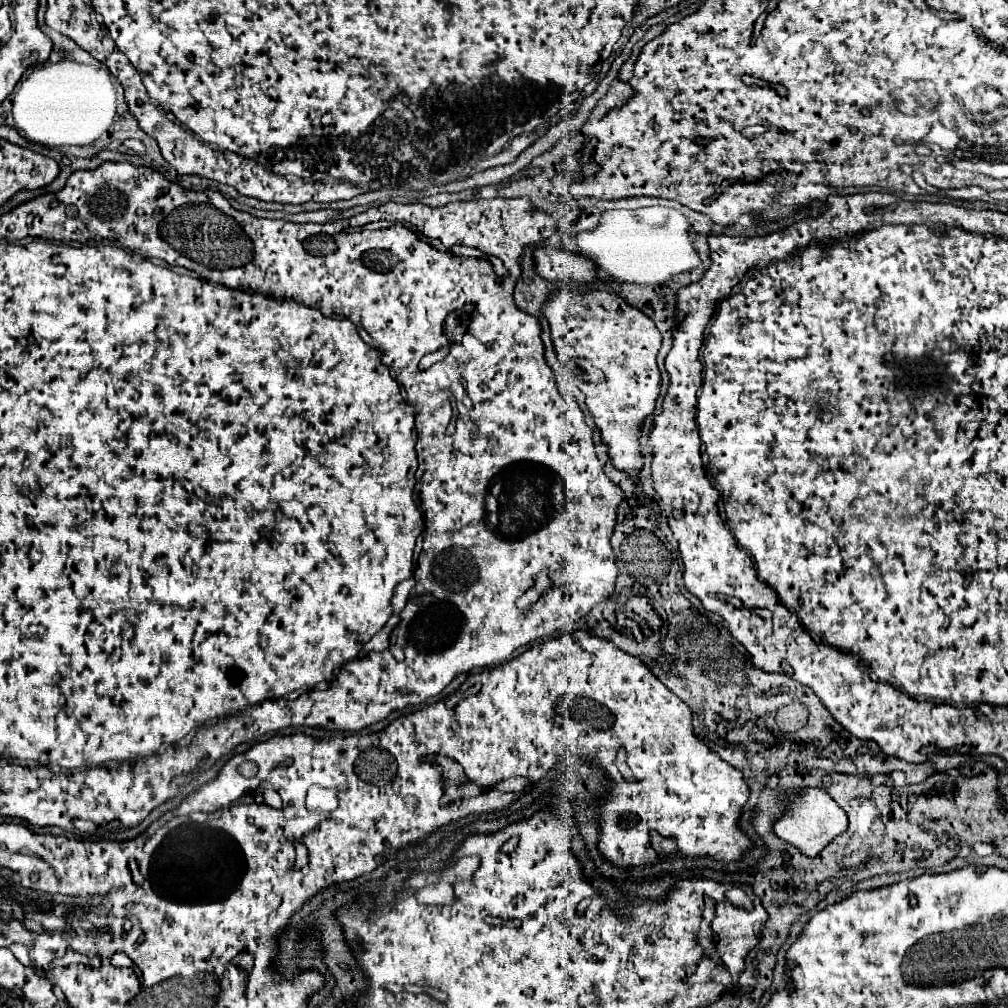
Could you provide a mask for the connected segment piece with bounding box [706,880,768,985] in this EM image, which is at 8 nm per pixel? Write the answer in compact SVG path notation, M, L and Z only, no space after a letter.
M706 880L706 896L710 896L710 898L716 900L716 920L714 920L712 928L718 932L718 952L720 952L720 956L722 956L726 950L732 950L732 956L730 956L732 960L730 960L730 963L723 963L722 961L722 964L727 966L733 978L733 985L737 985L738 972L744 970L744 956L758 944L760 932L762 932L762 928L764 928L764 922L766 922L768 914L766 914L766 910L762 908L760 900L758 900L754 894L750 896L752 902L754 902L754 912L744 912L744 910L732 906L732 904L724 898L724 892L726 892L726 884L716 884L716 882L708 882L708 880Z

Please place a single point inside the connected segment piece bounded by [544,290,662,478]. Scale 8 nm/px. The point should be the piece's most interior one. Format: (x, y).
(611, 347)

